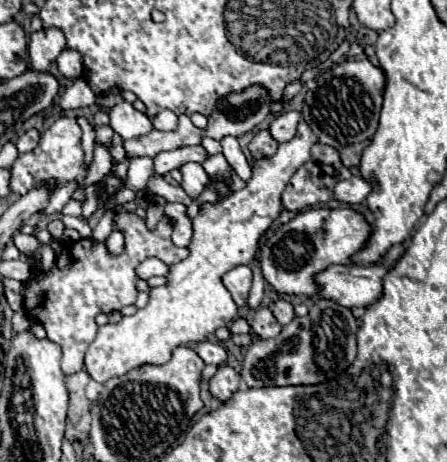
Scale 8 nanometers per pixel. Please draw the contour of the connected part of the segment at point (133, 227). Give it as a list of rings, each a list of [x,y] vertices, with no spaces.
[[[118,214],[114,228],[122,230],[126,236],[126,250],[120,256],[112,256],[104,244],[96,244],[94,240],[78,240],[58,254],[56,266],[50,274],[38,272],[36,282],[24,284],[24,304],[28,314],[38,320],[48,338],[62,346],[62,372],[74,374],[84,366],[84,354],[90,342],[96,338],[96,322],[94,318],[100,312],[114,312],[124,306],[136,302],[136,272],[134,268],[150,258],[158,256],[164,264],[180,262],[188,256],[188,248],[178,248],[172,244],[172,220],[162,218],[158,228],[150,232],[136,214]]]

